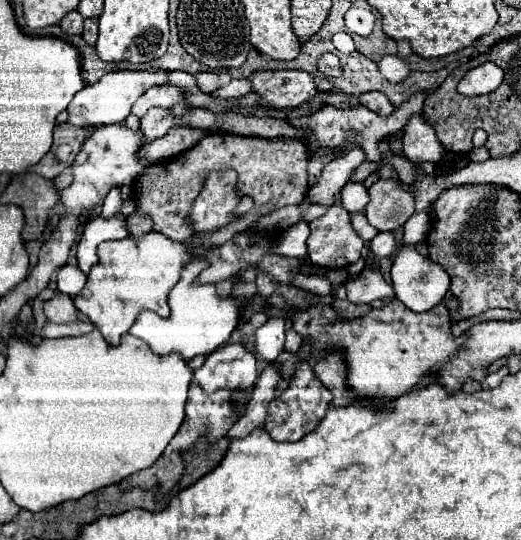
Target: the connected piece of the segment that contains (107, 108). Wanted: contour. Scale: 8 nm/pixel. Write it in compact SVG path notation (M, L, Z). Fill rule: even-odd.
M121 70L121 72L109 72L105 74L99 82L85 86L75 94L71 104L67 106L69 112L69 122L73 126L103 126L103 124L117 124L123 122L131 106L137 102L139 96L143 96L151 86L155 84L167 84L167 76L157 70L157 72L133 72L133 70Z

